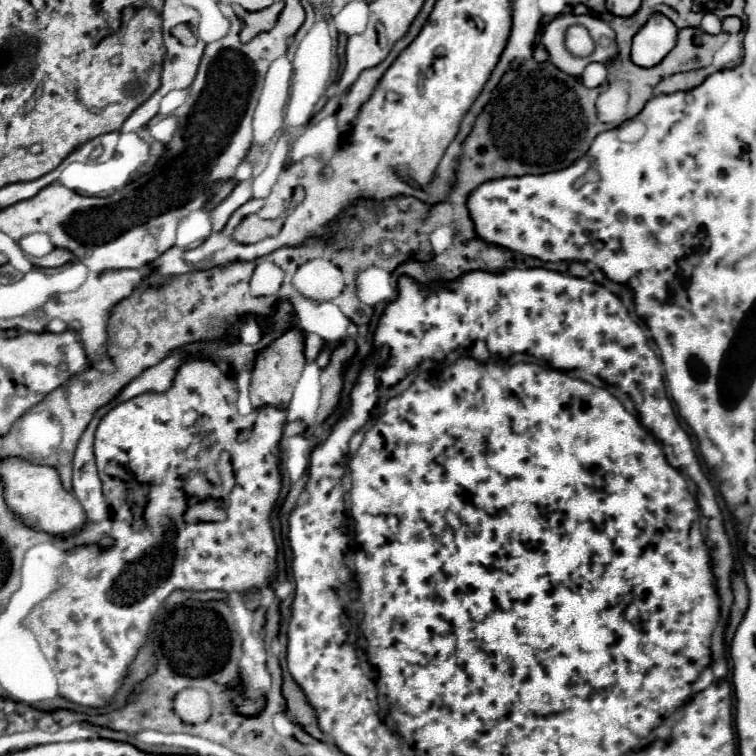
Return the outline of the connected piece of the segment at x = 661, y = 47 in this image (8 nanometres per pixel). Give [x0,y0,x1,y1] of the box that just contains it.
[631,13,679,67]

